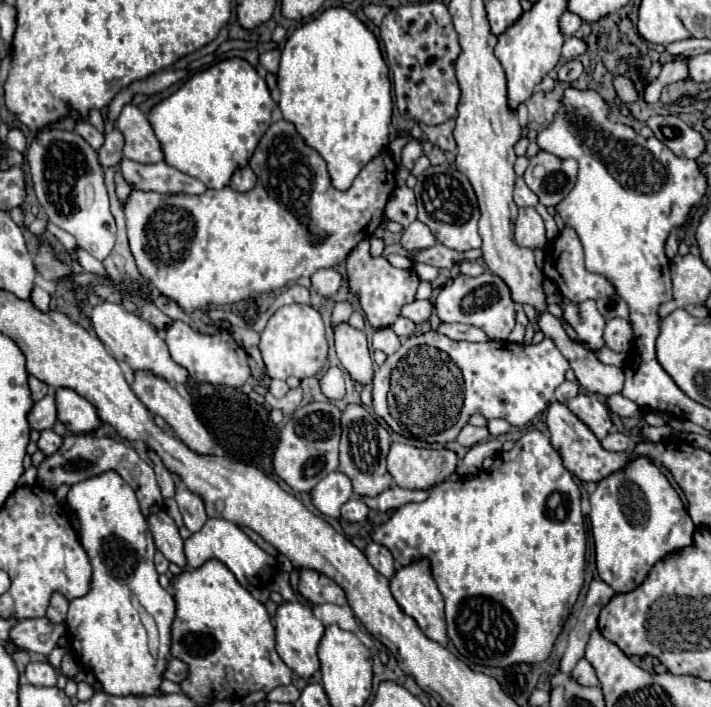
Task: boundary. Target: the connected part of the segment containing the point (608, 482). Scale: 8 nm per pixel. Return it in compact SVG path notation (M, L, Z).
M635 457L623 469L597 483L591 495L589 519L599 577L611 585L615 593L633 591L659 559L693 543L695 525L681 497L649 457Z

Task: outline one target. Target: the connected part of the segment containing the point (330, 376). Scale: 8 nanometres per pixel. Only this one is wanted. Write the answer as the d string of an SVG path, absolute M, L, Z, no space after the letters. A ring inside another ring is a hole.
M329 367L323 377L319 379L319 385L321 385L321 393L327 397L327 399L343 399L345 395L345 381L343 381L343 371L339 367Z

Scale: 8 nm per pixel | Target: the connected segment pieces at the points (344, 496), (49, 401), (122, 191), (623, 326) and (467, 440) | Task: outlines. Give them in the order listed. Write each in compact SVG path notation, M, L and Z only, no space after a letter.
M333 471L311 489L311 503L323 515L339 519L339 509L351 495L353 495L353 487L349 477Z
M47 395L47 397L43 397L41 401L33 403L33 407L31 407L29 415L27 415L27 421L29 421L31 429L35 429L35 431L51 429L53 423L57 421L55 399L53 399L53 395Z
M115 173L115 193L117 193L121 207L125 207L125 201L129 199L129 193L131 193L131 185L123 179L121 173Z
M609 319L605 327L605 343L613 351L629 351L633 345L631 325L623 319Z
M465 425L457 437L457 443L463 447L471 447L479 441L485 441L489 437L487 427L473 427L473 425Z

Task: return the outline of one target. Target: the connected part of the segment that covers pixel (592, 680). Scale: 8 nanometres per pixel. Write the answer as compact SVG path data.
M581 659L577 663L577 667L573 669L573 679L577 683L581 683L581 685L599 685L599 679L595 675L595 669L593 669L593 665L589 665L587 659Z

